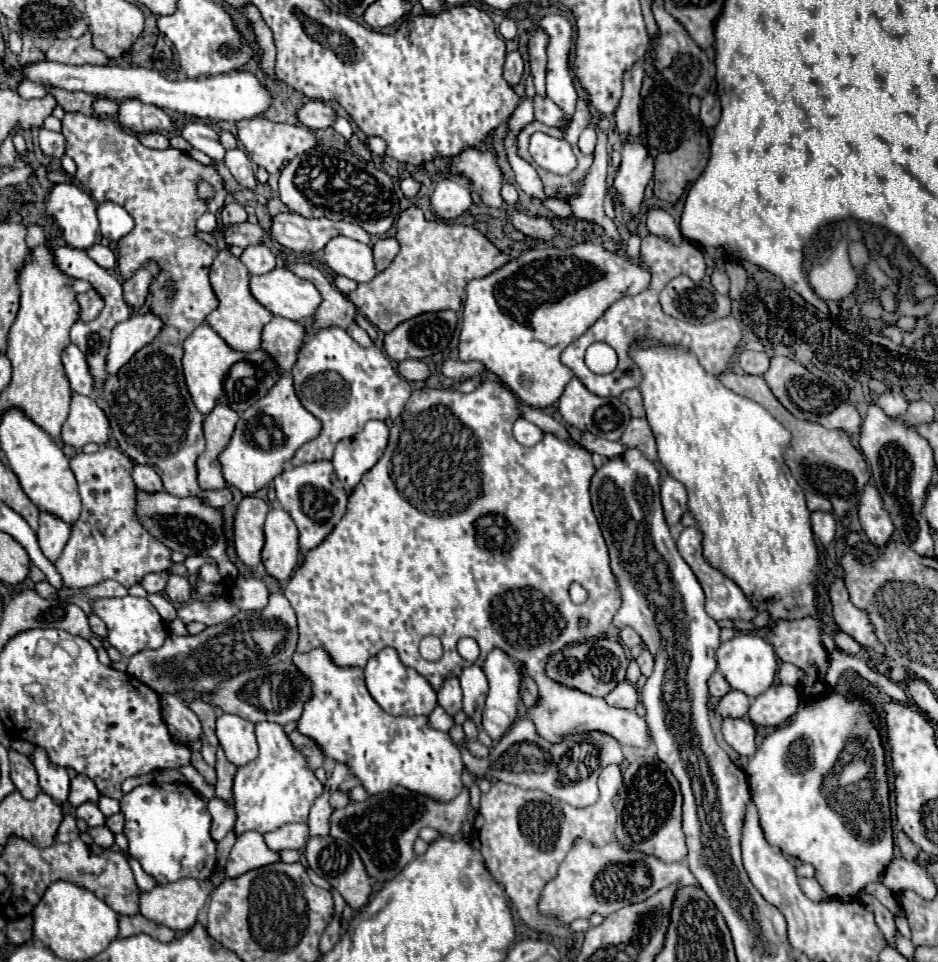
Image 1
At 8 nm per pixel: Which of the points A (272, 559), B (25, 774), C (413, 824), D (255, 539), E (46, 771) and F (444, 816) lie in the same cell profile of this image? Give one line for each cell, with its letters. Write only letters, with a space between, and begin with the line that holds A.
A
B
C F
D
E

